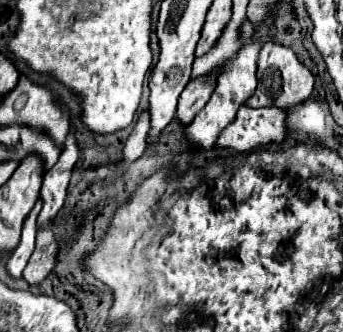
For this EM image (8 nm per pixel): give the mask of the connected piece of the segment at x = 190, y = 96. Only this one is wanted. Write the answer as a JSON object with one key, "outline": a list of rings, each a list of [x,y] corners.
{"outline":[[[189,83],[181,97],[179,97],[179,107],[177,107],[177,121],[179,125],[189,125],[193,117],[205,107],[213,93],[215,85],[213,83]]]}

